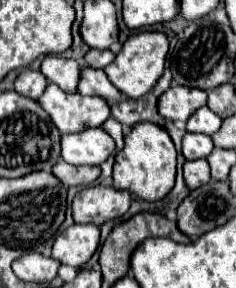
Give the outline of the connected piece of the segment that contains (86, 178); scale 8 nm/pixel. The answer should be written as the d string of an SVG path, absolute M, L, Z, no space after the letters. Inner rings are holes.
M58 161L52 167L52 173L66 185L90 185L98 179L100 175L100 167L72 167L66 161Z

